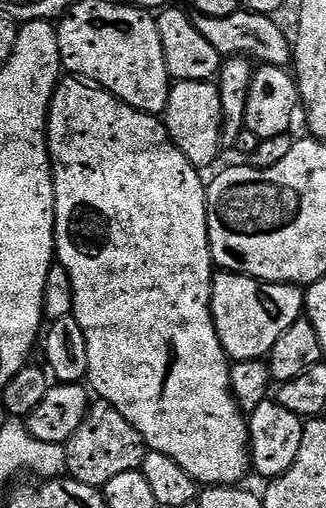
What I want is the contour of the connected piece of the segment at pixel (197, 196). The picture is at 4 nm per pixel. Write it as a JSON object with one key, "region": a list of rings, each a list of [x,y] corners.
{"region":[[[68,75],[57,85],[52,103],[48,107],[48,155],[53,164],[52,166],[52,182],[54,183],[54,191],[56,192],[56,255],[55,260],[62,267],[66,267],[66,271],[70,275],[70,283],[74,287],[74,307],[72,308],[72,316],[75,317],[78,324],[82,327],[82,331],[86,335],[86,352],[90,355],[90,363],[88,364],[87,384],[90,386],[91,392],[95,394],[99,400],[110,403],[121,415],[126,419],[126,423],[130,423],[130,427],[134,427],[134,431],[138,431],[138,435],[142,435],[145,446],[151,452],[161,453],[162,455],[170,455],[170,459],[174,459],[174,463],[178,463],[180,467],[188,475],[190,475],[201,486],[211,487],[213,485],[235,485],[239,486],[240,481],[247,473],[250,473],[250,450],[248,447],[248,423],[245,414],[236,403],[235,397],[232,395],[232,371],[230,368],[230,358],[225,353],[222,343],[218,339],[218,331],[212,322],[212,278],[214,276],[214,262],[212,260],[212,252],[210,251],[210,239],[208,238],[208,191],[206,188],[205,178],[200,178],[201,170],[197,166],[190,163],[190,159],[186,159],[186,155],[180,149],[176,148],[172,142],[172,136],[168,133],[168,126],[164,124],[159,116],[143,113],[141,109],[135,109],[116,94],[108,89],[102,89],[95,83],[89,83],[87,80],[81,79],[75,75]]]}

